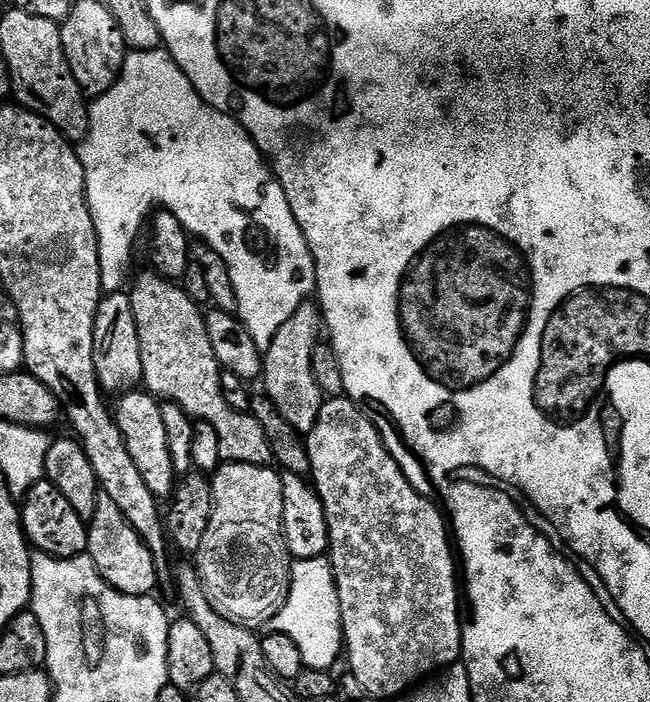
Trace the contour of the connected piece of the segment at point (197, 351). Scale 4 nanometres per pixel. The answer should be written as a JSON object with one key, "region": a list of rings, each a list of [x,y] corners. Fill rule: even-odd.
{"region":[[[155,270],[147,271],[137,278],[136,285],[134,280],[130,288],[134,306],[134,322],[138,322],[138,338],[142,350],[143,387],[161,401],[180,405],[197,421],[204,421],[214,426],[220,439],[221,461],[269,467],[273,463],[272,447],[262,426],[256,421],[255,415],[234,410],[222,394],[220,385],[222,369],[216,361],[214,346],[210,346],[210,334],[206,330],[204,321],[205,313],[200,312],[199,303],[189,297],[179,283],[167,280],[165,276],[159,276]]]}

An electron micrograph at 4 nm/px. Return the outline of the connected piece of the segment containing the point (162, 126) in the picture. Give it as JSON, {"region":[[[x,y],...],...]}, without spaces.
{"region":[[[163,47],[155,48],[149,52],[129,51],[123,57],[124,65],[116,84],[109,92],[102,93],[91,101],[88,109],[88,137],[79,145],[78,155],[84,167],[84,189],[88,199],[88,209],[94,222],[94,230],[98,238],[98,262],[100,263],[100,287],[105,293],[121,291],[129,283],[128,271],[132,268],[132,247],[136,244],[136,235],[140,227],[149,223],[150,217],[157,210],[163,210],[174,214],[178,222],[197,241],[203,242],[221,255],[223,262],[229,267],[230,279],[234,284],[234,294],[237,295],[237,313],[240,320],[250,330],[250,338],[262,350],[267,350],[274,334],[315,293],[316,290],[316,267],[314,258],[308,249],[306,238],[290,210],[290,202],[286,202],[286,194],[282,190],[276,173],[266,163],[264,155],[256,147],[252,137],[248,135],[243,124],[239,120],[233,120],[231,116],[219,112],[196,93],[196,87],[186,78],[184,71],[178,67],[176,60]]]}

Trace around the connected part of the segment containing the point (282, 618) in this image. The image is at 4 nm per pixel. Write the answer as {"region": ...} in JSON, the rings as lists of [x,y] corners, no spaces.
{"region":[[[319,556],[309,560],[298,560],[292,565],[290,594],[266,625],[268,632],[286,634],[298,646],[305,669],[329,671],[335,669],[336,659],[345,651],[343,620],[340,617],[339,594],[335,574],[328,558]]]}

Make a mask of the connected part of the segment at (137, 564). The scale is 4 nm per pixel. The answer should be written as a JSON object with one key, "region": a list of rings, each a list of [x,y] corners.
{"region":[[[103,494],[98,498],[94,518],[88,524],[87,555],[95,562],[100,577],[114,590],[127,596],[151,596],[157,591],[155,559],[150,549],[118,506],[114,506],[113,500]]]}

